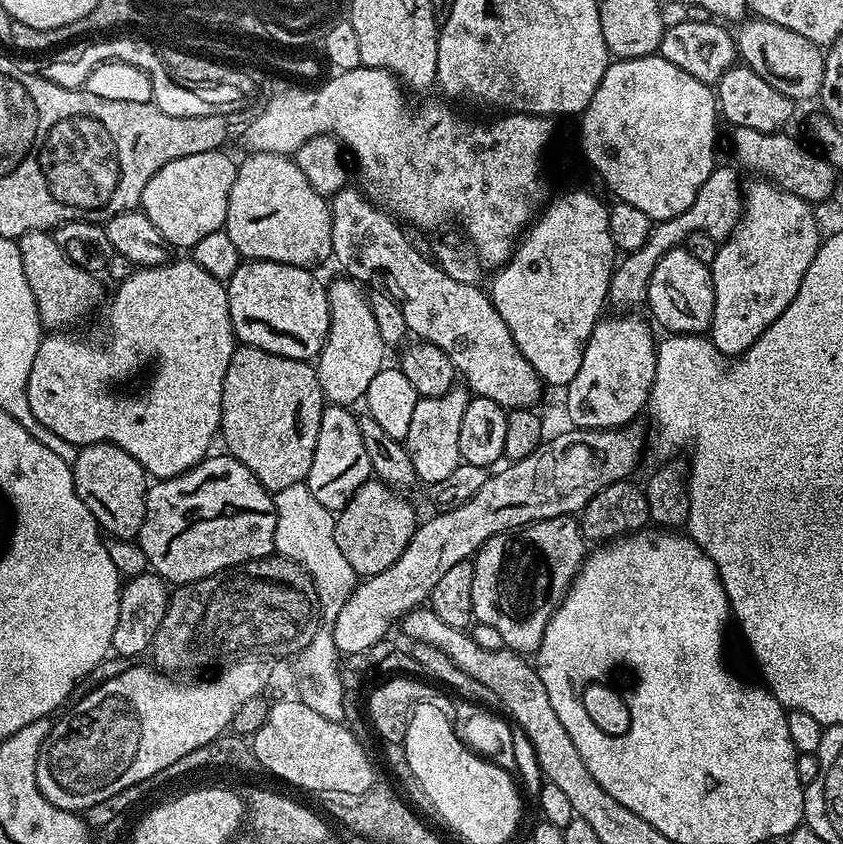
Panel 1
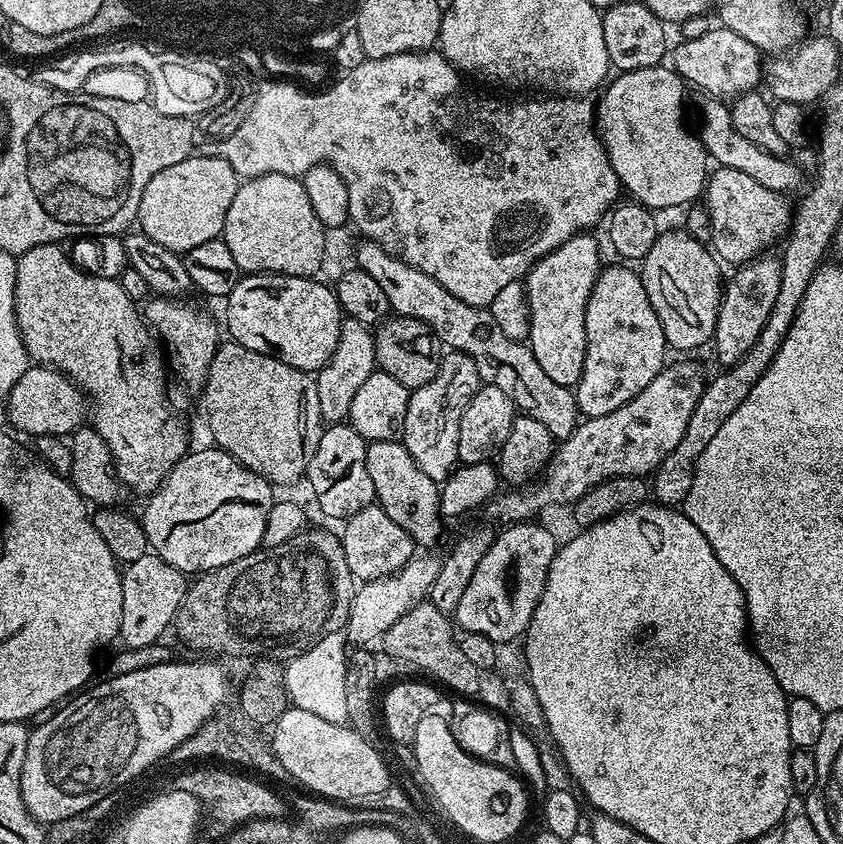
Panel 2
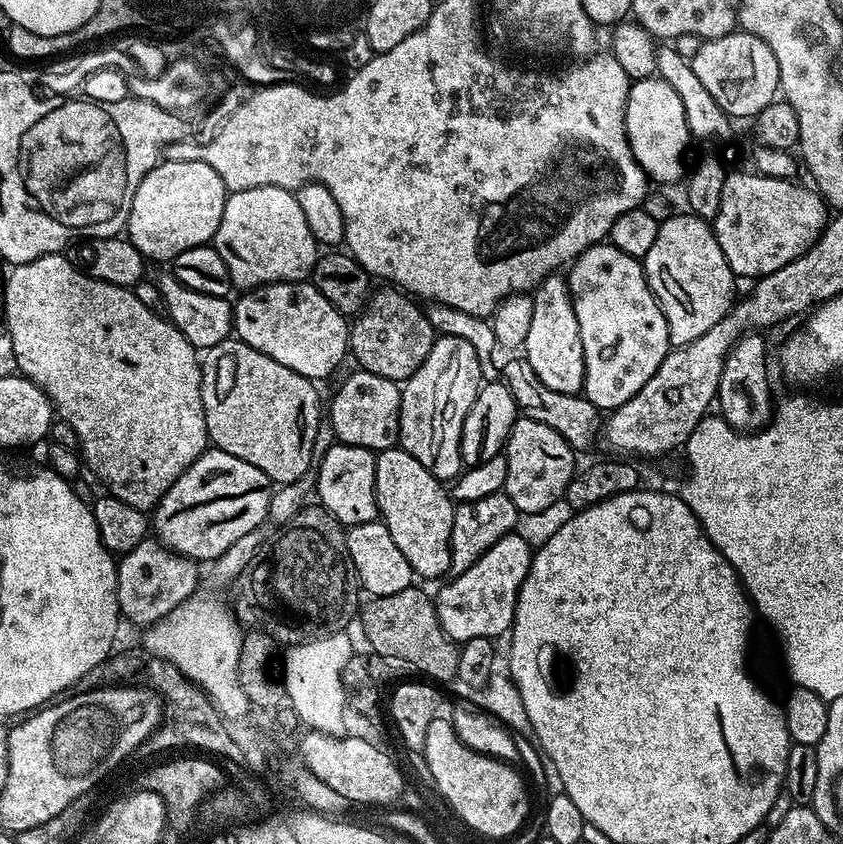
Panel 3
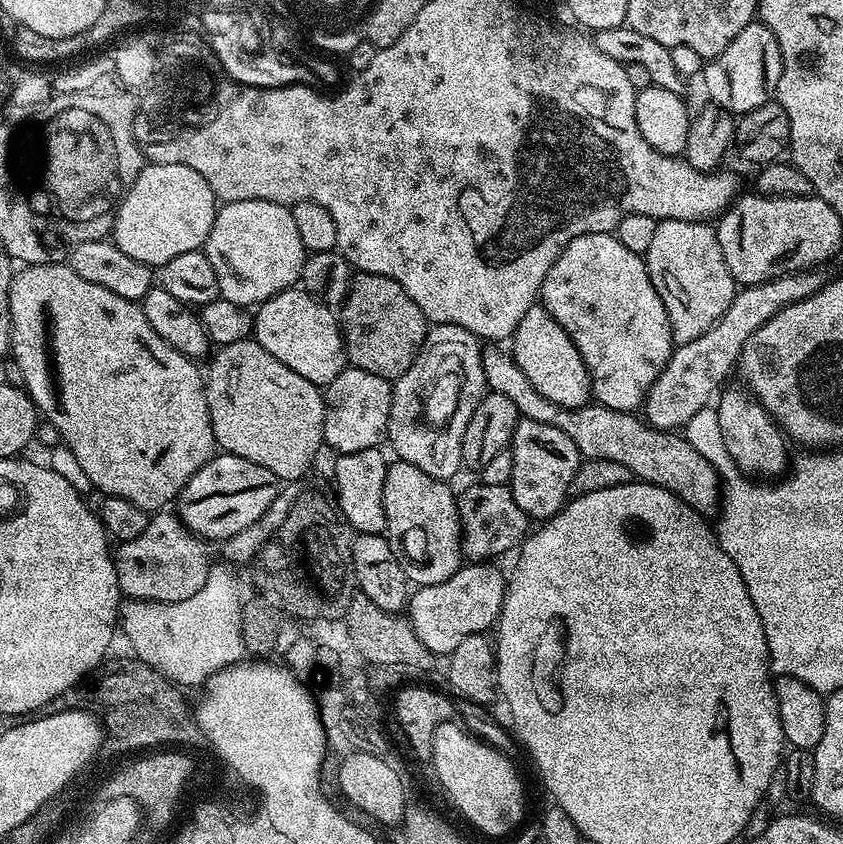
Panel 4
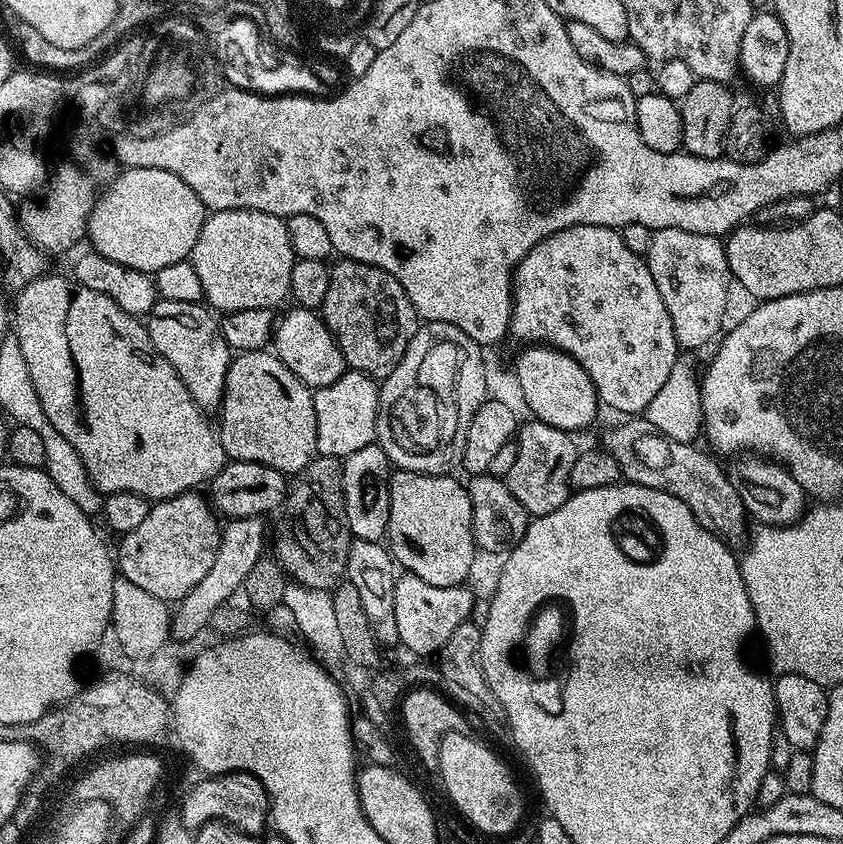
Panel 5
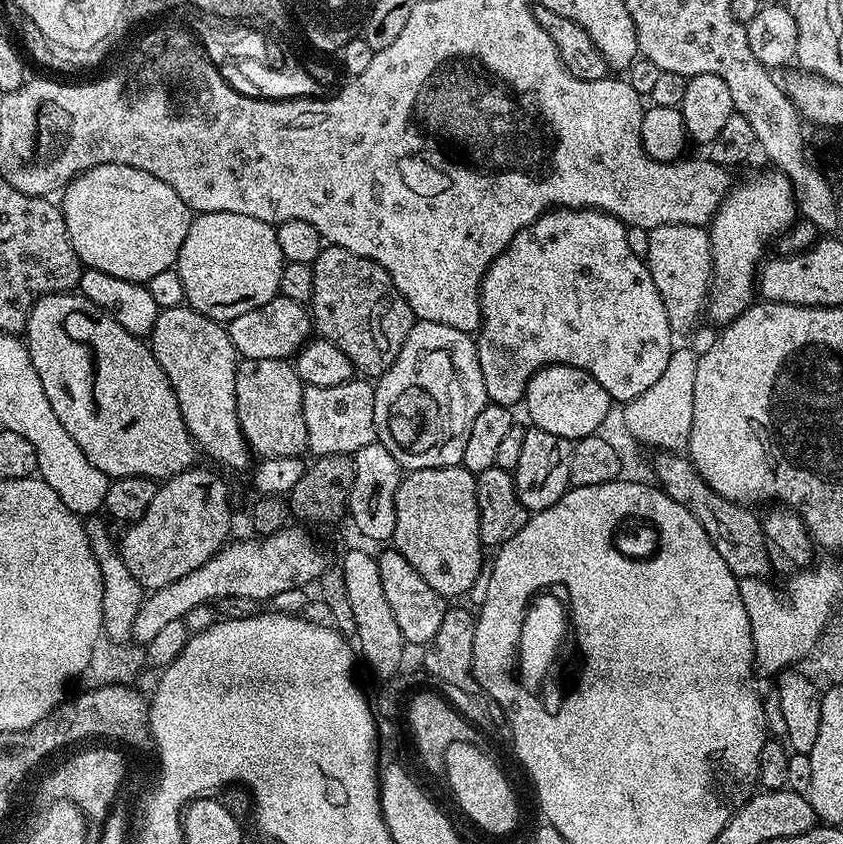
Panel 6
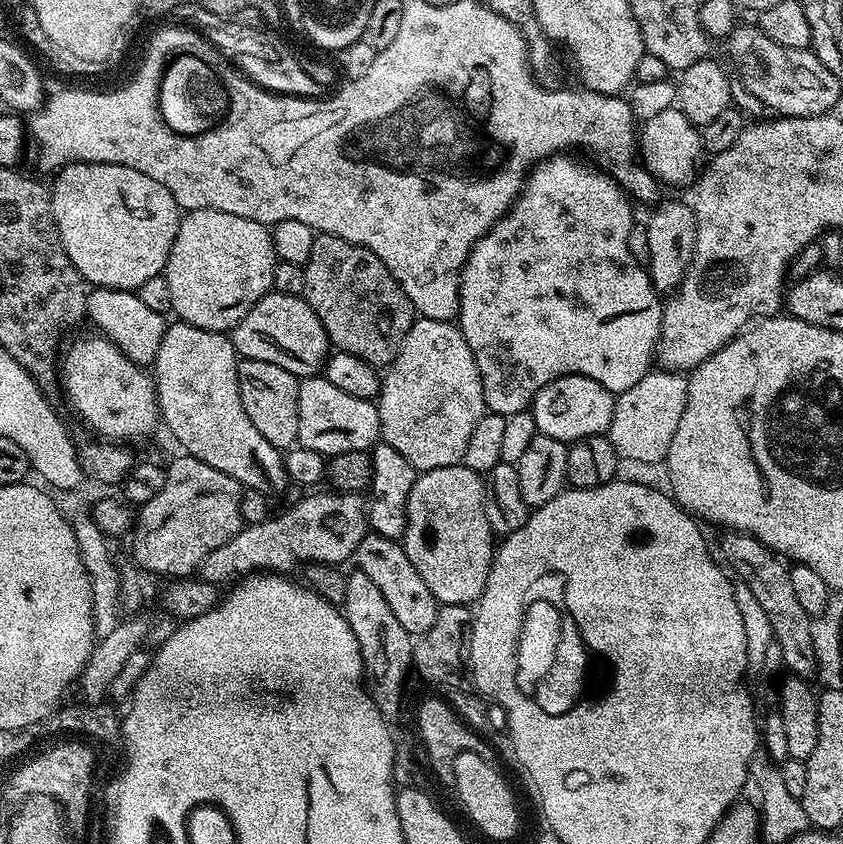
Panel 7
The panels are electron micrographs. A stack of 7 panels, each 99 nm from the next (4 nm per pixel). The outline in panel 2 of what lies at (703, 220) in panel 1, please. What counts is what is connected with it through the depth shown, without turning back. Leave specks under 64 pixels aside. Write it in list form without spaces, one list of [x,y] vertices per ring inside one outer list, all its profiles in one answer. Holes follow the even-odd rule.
[[[717,167],[709,175],[702,200],[710,214],[710,226],[714,226],[711,247],[725,265],[747,264],[767,253],[771,244],[779,245],[787,237],[794,217],[793,205],[788,205],[785,193],[766,190],[754,178],[729,168]]]

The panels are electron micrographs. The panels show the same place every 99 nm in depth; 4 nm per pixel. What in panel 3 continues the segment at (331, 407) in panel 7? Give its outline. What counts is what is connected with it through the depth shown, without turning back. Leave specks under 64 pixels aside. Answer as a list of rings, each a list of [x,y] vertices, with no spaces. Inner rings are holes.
[[[355,370],[341,384],[332,398],[330,423],[333,437],[339,443],[362,446],[377,453],[383,448],[397,447],[400,438],[401,385],[378,374]]]

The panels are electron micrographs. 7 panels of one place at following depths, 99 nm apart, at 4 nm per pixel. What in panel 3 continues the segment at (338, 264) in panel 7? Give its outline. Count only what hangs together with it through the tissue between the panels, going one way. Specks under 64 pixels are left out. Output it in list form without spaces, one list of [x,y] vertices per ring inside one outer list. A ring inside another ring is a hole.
[[[392,286],[373,291],[368,305],[350,324],[350,352],[361,369],[387,380],[403,382],[426,362],[436,341],[437,332],[428,321],[428,313],[411,295]]]

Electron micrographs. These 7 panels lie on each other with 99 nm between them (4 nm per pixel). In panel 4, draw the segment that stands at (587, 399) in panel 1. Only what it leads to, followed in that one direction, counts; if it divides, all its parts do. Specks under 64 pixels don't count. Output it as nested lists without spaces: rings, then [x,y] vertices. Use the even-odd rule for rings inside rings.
[[[599,232],[598,234],[582,234],[578,238],[571,240],[561,250],[557,260],[550,266],[550,270],[540,287],[539,299],[542,301],[543,308],[562,326],[562,330],[566,330],[566,334],[574,342],[578,354],[582,354],[582,362],[586,366],[588,377],[592,383],[592,395],[595,403],[606,406],[610,410],[635,413],[643,405],[644,399],[648,397],[648,391],[654,386],[658,374],[662,374],[666,362],[672,357],[674,351],[670,318],[666,314],[666,306],[662,302],[658,290],[654,290],[654,282],[648,273],[648,265],[645,257],[634,254],[634,250],[626,250],[626,246],[622,246],[622,242],[618,242],[618,238],[613,233]]]

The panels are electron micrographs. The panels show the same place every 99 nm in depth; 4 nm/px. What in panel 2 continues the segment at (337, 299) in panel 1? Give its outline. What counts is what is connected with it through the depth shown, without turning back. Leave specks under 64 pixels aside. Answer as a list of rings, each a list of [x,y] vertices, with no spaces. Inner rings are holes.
[[[345,319],[340,325],[340,337],[334,354],[314,376],[320,395],[320,419],[325,425],[347,421],[354,394],[358,394],[358,389],[365,384],[366,378],[370,378],[370,374],[377,371],[377,368],[373,329],[357,320]]]

